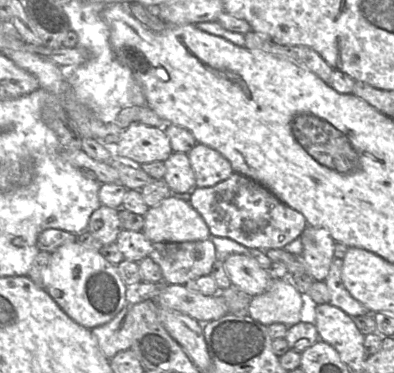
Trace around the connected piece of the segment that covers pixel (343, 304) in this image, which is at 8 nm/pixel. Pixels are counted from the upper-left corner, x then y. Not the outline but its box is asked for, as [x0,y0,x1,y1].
[324,258,378,317]

